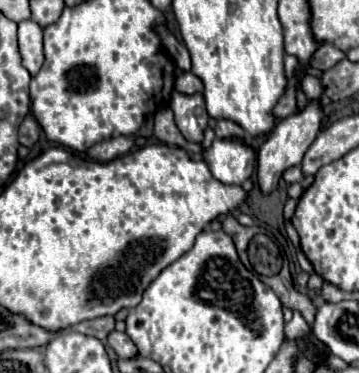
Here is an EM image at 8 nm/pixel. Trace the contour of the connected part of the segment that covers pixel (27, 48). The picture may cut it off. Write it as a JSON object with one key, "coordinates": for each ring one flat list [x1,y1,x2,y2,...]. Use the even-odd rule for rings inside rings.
{"coordinates":[[25,20,19,22,19,52,23,66,29,70,31,76,39,72,43,64,43,28,37,22]]}

